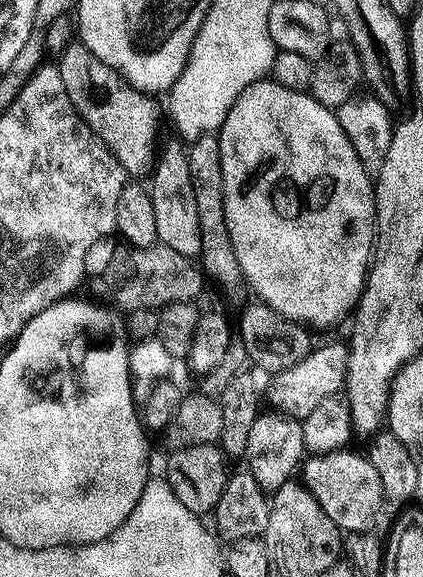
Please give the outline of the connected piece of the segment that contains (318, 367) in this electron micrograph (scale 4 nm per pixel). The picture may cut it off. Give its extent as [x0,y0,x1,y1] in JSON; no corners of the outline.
[267,344,348,421]

